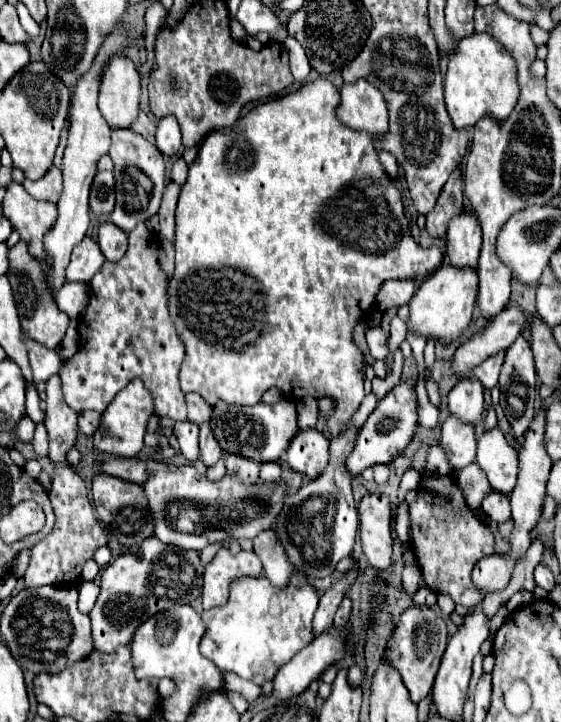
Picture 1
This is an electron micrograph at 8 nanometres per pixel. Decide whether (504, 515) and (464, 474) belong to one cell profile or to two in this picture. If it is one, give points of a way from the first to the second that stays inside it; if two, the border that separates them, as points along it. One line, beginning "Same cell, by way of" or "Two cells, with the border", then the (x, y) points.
Two cells, with the border (487, 518), (486, 513), (481, 507), (482, 500), (493, 491)

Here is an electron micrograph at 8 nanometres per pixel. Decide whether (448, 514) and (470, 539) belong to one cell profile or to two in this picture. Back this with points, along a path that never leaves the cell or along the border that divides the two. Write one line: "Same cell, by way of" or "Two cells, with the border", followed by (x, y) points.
Same cell, by way of (461, 523)

